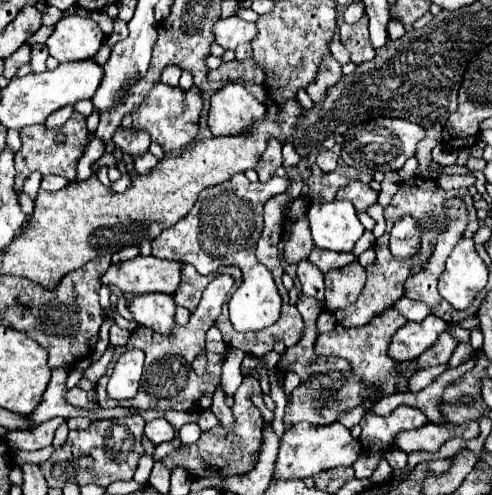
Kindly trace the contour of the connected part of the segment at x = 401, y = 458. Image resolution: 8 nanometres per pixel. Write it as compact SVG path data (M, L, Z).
M390 449L386 453L386 460L393 470L402 470L407 466L408 454L401 450Z

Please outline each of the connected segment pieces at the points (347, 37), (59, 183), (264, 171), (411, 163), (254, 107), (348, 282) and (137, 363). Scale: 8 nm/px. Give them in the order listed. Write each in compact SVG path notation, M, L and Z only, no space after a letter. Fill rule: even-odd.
M363 16L355 24L341 24L339 34L341 34L341 44L349 50L351 62L353 64L363 64L367 60L373 60L375 50L369 40L369 30L367 30L367 16Z
M43 176L43 182L41 182L41 188L47 190L47 192L55 192L55 190L61 190L65 184L65 180L59 178L59 176Z
M269 140L265 154L261 156L261 160L255 166L255 172L261 182L267 182L279 166L281 166L281 146L275 140Z
M415 157L409 158L404 166L398 171L399 176L403 182L410 180L415 176L415 171L418 166L418 161Z
M229 82L213 92L207 126L213 136L235 136L237 132L247 132L265 112L265 104L251 96L241 82Z
M359 262L325 274L325 308L335 312L353 304L365 286L365 268Z
M133 348L133 350L127 350L117 360L107 384L107 394L113 400L131 400L137 394L139 378L143 372L143 358L145 358L145 352L141 352L139 348Z

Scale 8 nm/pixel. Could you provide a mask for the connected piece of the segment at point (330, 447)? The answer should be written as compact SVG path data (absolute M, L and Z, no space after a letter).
M299 422L293 428L287 428L279 440L279 466L275 466L277 478L307 478L315 476L321 470L337 468L337 466L351 466L361 452L359 440L353 440L351 432L333 422L329 426L313 426L307 422Z

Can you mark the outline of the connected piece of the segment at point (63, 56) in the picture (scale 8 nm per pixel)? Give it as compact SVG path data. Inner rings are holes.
M69 16L57 22L55 32L47 40L47 48L59 62L87 60L99 52L103 38L105 34L95 20Z

